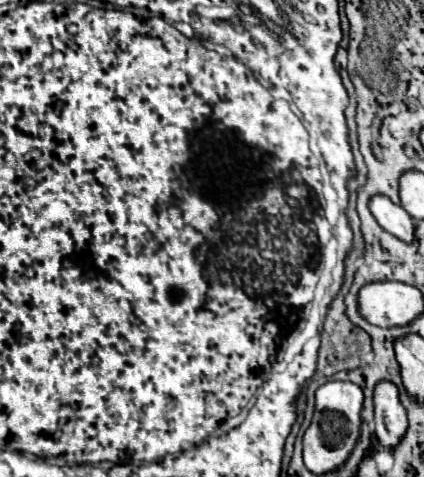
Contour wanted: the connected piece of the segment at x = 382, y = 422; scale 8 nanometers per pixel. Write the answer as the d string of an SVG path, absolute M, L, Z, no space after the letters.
M378 381L374 387L374 419L374 433L380 445L390 451L408 427L406 409L400 401L398 387L392 381Z

